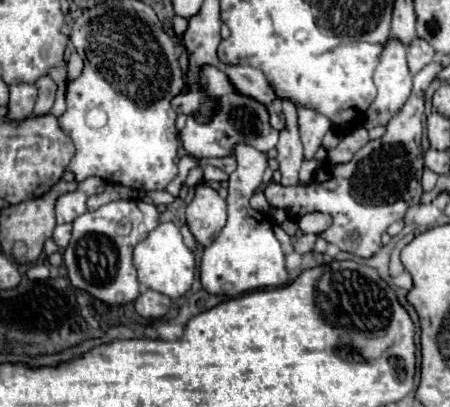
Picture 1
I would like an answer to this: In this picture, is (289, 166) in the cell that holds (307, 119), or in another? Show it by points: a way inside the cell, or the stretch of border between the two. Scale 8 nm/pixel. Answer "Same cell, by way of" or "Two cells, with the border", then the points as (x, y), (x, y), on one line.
Two cells, with the border (297, 107), (298, 129), (300, 139), (303, 143), (303, 154), (305, 160)

